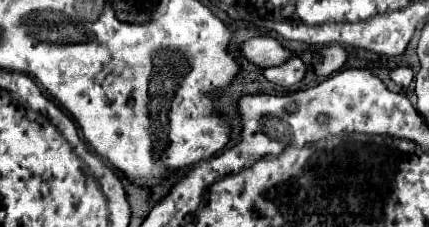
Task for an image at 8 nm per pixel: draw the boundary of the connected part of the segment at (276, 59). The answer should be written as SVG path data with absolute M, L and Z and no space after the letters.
M253 37L249 41L243 43L241 47L243 55L253 61L259 67L273 67L273 65L281 65L285 61L289 61L291 57L295 57L297 53L283 47L277 39L273 37Z

